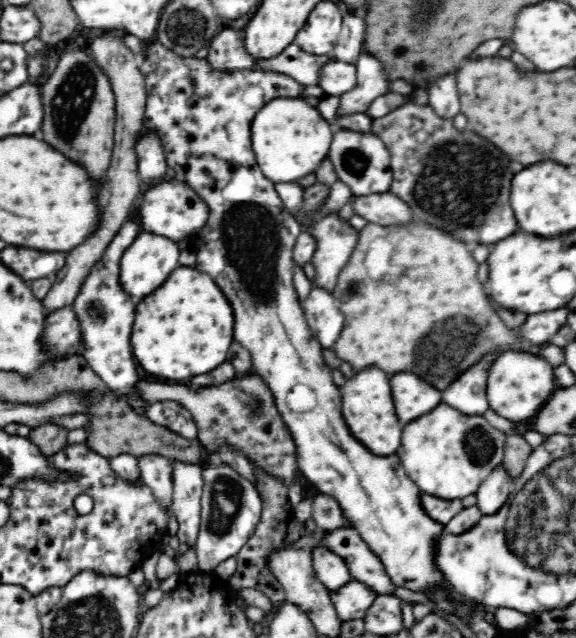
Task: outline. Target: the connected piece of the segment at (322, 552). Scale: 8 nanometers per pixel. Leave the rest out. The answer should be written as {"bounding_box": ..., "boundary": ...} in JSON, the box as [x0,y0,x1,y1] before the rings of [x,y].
{"bounding_box":[312,546,351,591],"boundary":[[[316,546],[312,550],[312,567],[318,581],[322,582],[328,591],[337,590],[351,580],[344,559],[326,547]]]}

